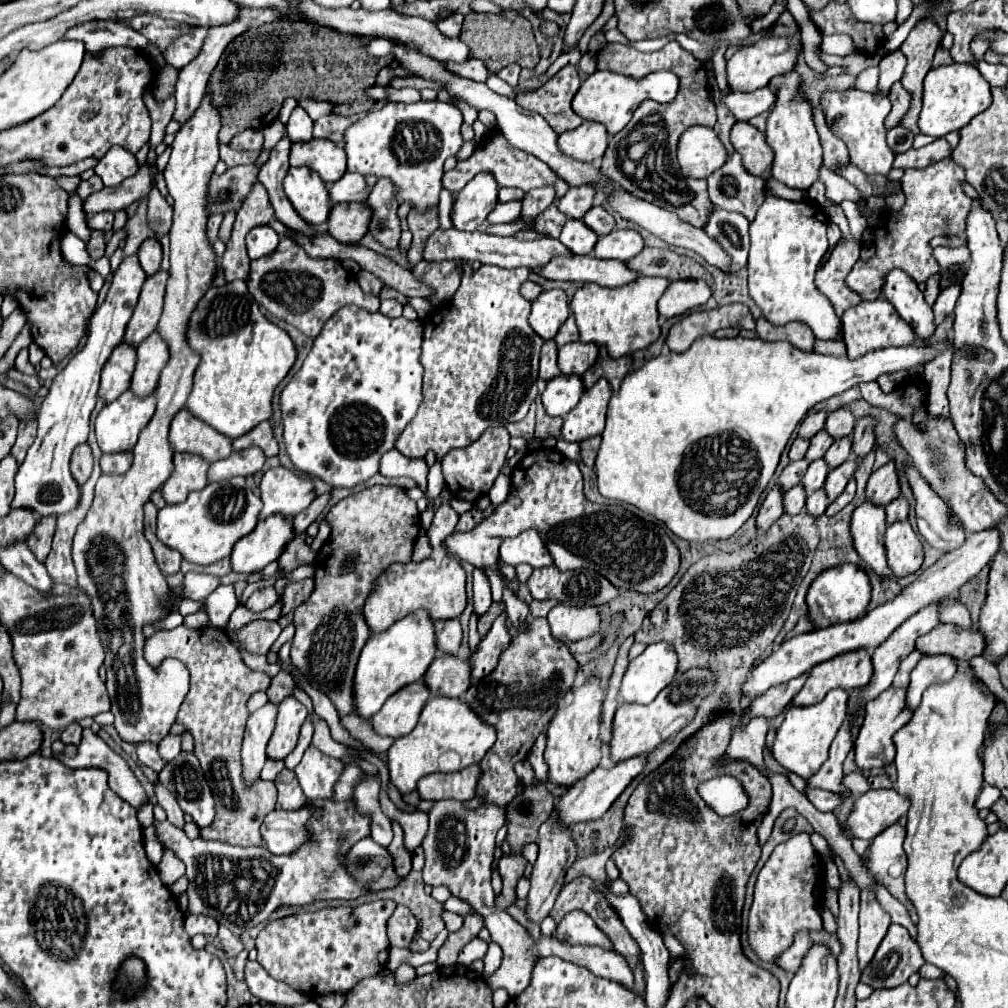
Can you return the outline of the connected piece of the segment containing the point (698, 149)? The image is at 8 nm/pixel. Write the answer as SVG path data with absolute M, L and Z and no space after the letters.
M688 128L678 142L678 162L690 178L708 178L726 160L726 148L712 128Z

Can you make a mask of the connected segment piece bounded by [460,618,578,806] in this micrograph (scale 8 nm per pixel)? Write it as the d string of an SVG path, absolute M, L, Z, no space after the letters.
M534 618L530 624L530 632L520 632L514 640L512 646L500 656L500 664L494 672L490 672L488 676L474 680L472 686L468 688L466 694L462 694L460 698L470 704L470 708L488 724L492 724L498 732L498 738L494 742L494 746L486 752L486 756L482 758L482 780L478 784L478 796L484 796L484 802L496 802L506 806L518 792L518 776L514 772L514 764L528 758L532 744L536 742L538 734L544 732L544 728L550 724L556 708L558 708L558 700L564 698L570 688L574 686L574 678L576 678L576 670L578 664L572 658L568 646L560 640L556 640L550 632L548 620L546 618Z

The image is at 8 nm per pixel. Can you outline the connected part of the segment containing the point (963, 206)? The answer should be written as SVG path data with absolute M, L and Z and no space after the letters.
M944 158L922 170L904 170L900 184L906 192L906 204L896 212L890 210L880 216L878 224L872 228L876 252L870 260L858 260L854 264L846 276L846 286L858 292L862 300L876 300L882 294L886 274L894 268L902 268L918 284L940 272L930 240L934 236L960 236L966 230L966 216L972 208L972 198L966 196L962 188L964 182L964 168L960 168L952 158Z

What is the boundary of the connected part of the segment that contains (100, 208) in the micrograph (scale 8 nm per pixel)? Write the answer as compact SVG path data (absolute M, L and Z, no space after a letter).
M144 164L130 180L124 180L120 186L114 188L102 188L100 192L90 194L84 204L82 210L86 216L104 212L104 210L124 210L126 206L130 206L134 200L142 200L150 194L150 174L154 174L156 168L150 168L148 164Z

